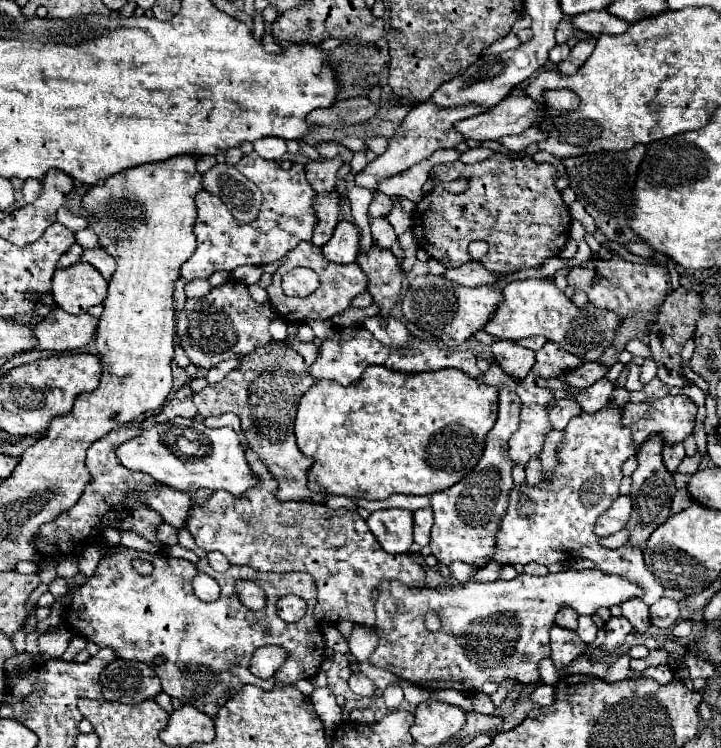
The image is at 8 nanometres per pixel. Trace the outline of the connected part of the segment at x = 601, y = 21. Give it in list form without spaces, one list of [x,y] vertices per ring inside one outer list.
[[[589,11],[589,13],[581,13],[573,17],[573,25],[581,31],[587,31],[591,35],[601,35],[601,33],[609,33],[609,35],[621,35],[627,31],[629,23],[611,15],[609,11]]]

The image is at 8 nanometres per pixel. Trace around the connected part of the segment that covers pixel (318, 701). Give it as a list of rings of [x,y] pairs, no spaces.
[[[315,689],[311,695],[315,711],[327,729],[341,723],[341,707],[335,703],[335,695],[329,689]]]

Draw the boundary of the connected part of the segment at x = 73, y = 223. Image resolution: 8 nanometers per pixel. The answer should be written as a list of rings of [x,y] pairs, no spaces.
[[[59,207],[59,211],[57,211],[57,221],[61,221],[67,229],[71,229],[71,231],[79,231],[79,229],[85,229],[87,227],[87,221],[85,221],[85,217],[81,217],[81,215],[75,215],[71,209],[67,209],[67,207]]]

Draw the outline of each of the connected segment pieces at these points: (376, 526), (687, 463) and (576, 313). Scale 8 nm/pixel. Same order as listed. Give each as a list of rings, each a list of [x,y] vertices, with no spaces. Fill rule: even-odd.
[[[385,509],[369,515],[367,525],[387,553],[407,553],[413,543],[413,513]]]
[[[697,451],[693,457],[685,457],[685,459],[681,461],[681,467],[679,467],[677,471],[679,471],[679,473],[687,473],[687,471],[689,471],[689,475],[693,475],[693,473],[699,469],[701,459],[703,459],[703,455]]]
[[[523,279],[511,281],[503,289],[505,301],[493,315],[493,319],[485,325],[485,331],[497,339],[525,339],[543,335],[549,341],[557,343],[561,349],[585,359],[585,361],[599,361],[601,353],[611,347],[617,327],[623,323],[623,317],[609,309],[597,309],[595,305],[587,303],[583,309],[573,305],[573,301],[555,287],[553,281],[547,279]]]

